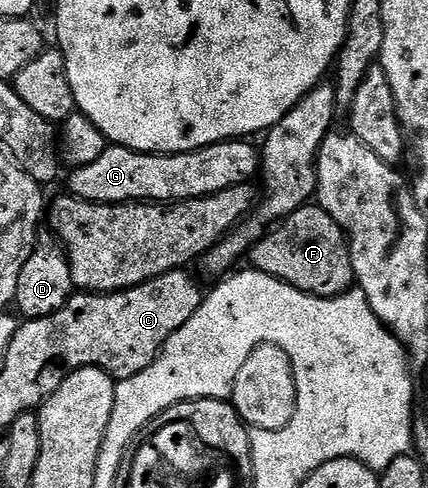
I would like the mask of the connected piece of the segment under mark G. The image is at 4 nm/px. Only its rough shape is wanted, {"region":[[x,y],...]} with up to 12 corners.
{"region":[[251,141],[179,155],[108,146],[70,173],[90,203],[200,199],[261,171]]}

